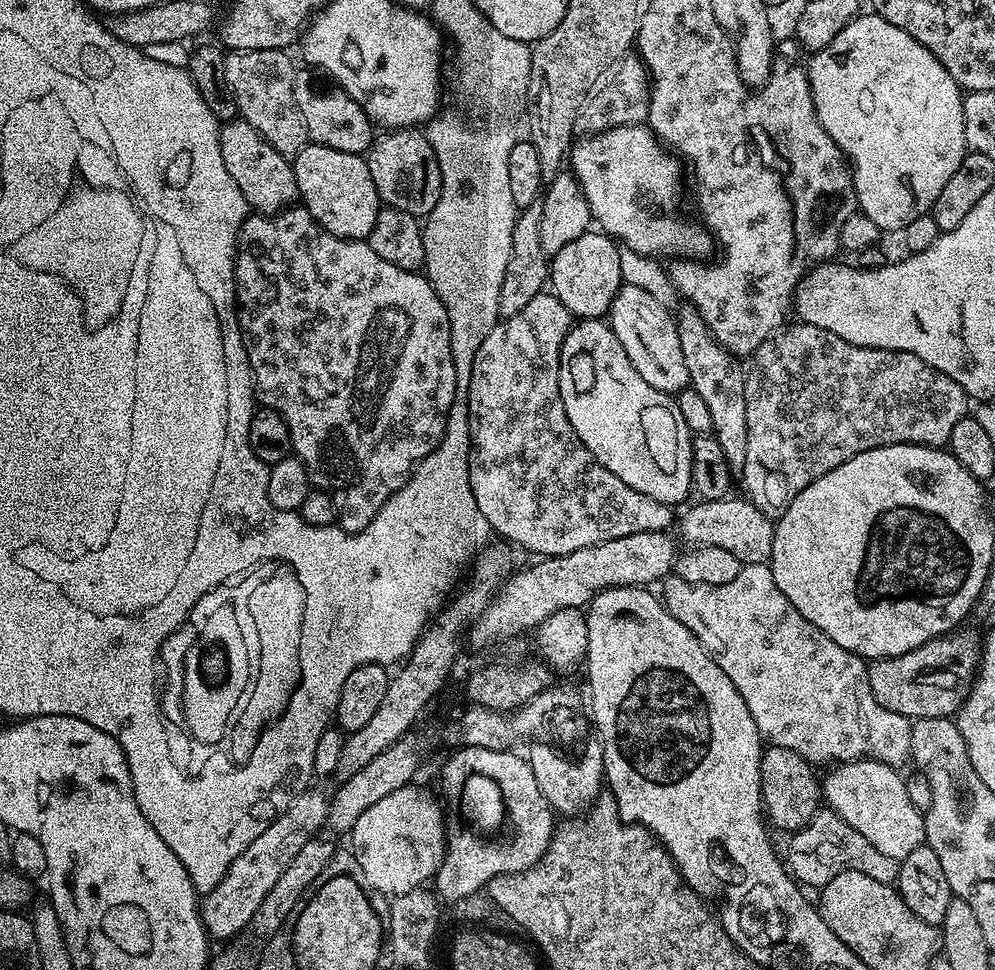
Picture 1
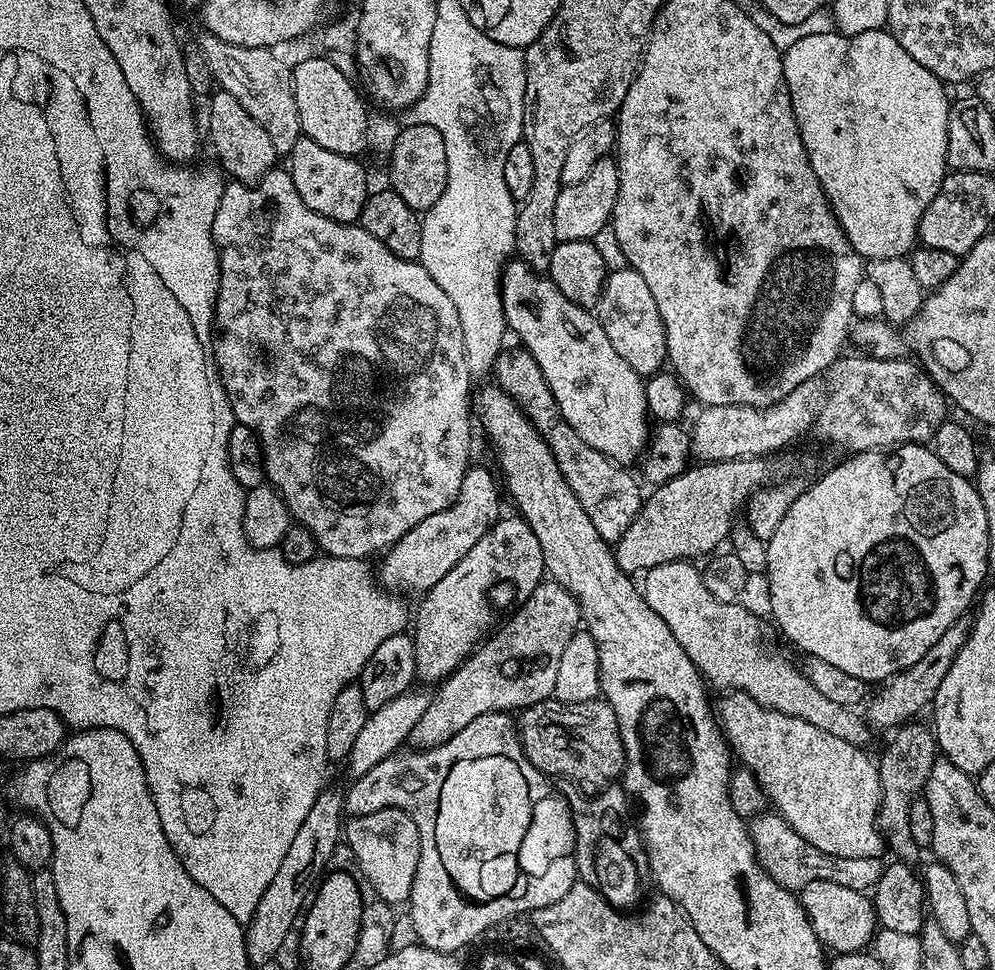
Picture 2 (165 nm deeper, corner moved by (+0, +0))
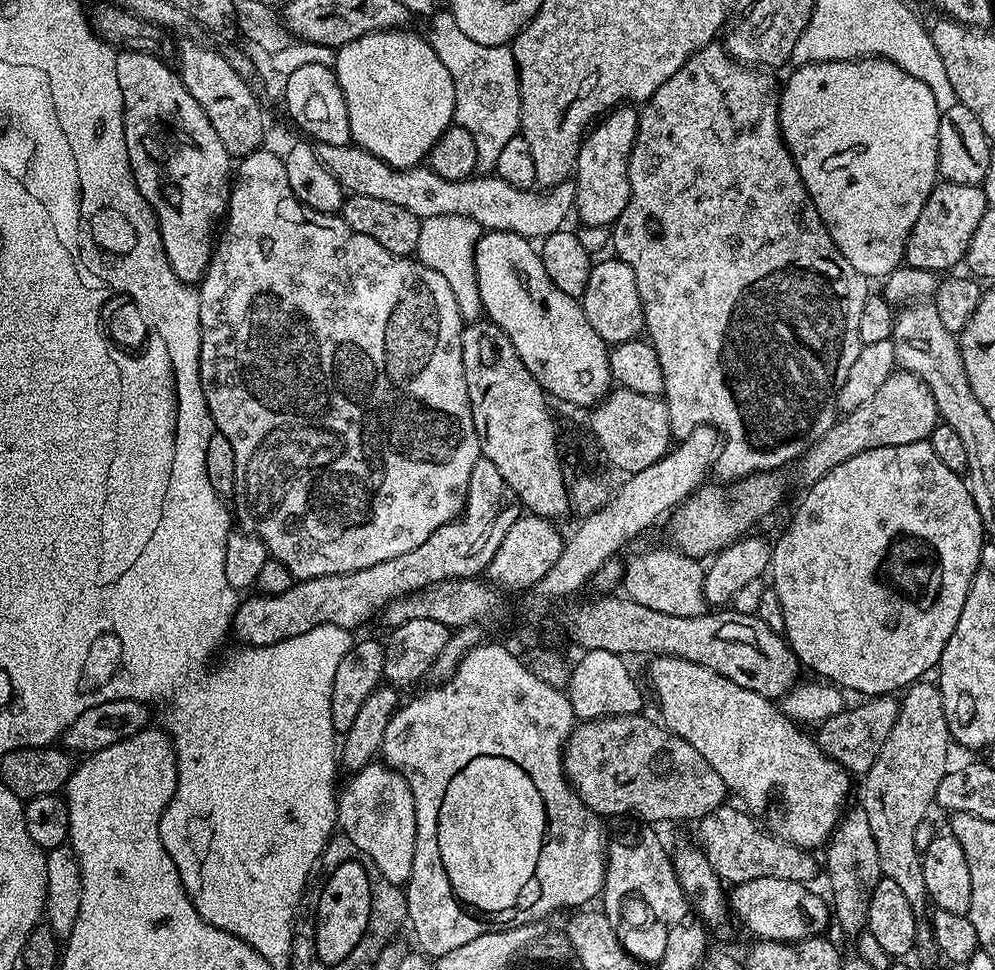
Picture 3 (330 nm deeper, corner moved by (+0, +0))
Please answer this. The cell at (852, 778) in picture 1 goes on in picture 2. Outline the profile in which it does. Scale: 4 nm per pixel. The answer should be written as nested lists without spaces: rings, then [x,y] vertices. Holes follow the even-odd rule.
[[[735,690],[729,691],[728,696],[721,704],[718,704],[718,719],[723,727],[724,736],[728,739],[728,746],[732,749],[735,759],[743,767],[749,768],[756,773],[756,779],[764,788],[764,793],[768,797],[771,807],[784,819],[785,824],[789,824],[802,838],[810,842],[818,850],[826,854],[834,854],[838,858],[877,858],[880,851],[885,851],[886,836],[878,823],[880,819],[880,769],[875,759],[871,760],[859,747],[859,743],[853,742],[846,736],[835,736],[802,718],[794,718],[790,714],[775,712],[772,708],[764,708],[754,698],[750,698],[745,692]]]

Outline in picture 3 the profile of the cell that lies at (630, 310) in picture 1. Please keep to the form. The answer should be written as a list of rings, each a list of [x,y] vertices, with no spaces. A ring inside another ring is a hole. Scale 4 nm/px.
[[[618,258],[611,259],[597,259],[593,263],[590,270],[590,282],[586,282],[586,290],[582,297],[586,322],[590,322],[590,326],[594,326],[594,330],[598,330],[598,338],[602,338],[604,343],[609,346],[635,340],[645,331],[644,303],[638,294],[638,282],[634,282],[634,270],[630,270],[630,266],[626,266],[626,262],[622,262]]]

